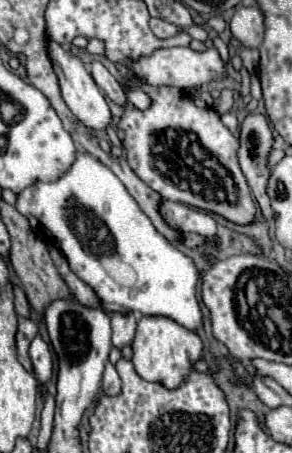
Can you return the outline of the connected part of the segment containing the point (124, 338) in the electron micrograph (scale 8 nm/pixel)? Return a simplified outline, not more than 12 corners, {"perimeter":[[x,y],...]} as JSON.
{"perimeter":[[113,312],[113,346],[133,342],[137,320],[133,312]]}

